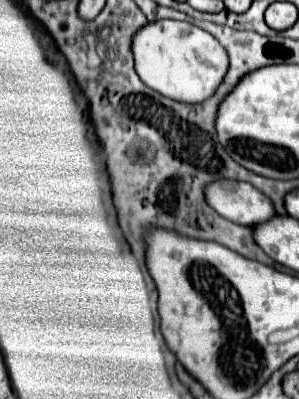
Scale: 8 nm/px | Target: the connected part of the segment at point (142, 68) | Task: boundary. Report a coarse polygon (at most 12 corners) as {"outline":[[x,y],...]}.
{"outline":[[190,22],[132,36],[140,80],[196,104],[228,68],[220,42]]}

